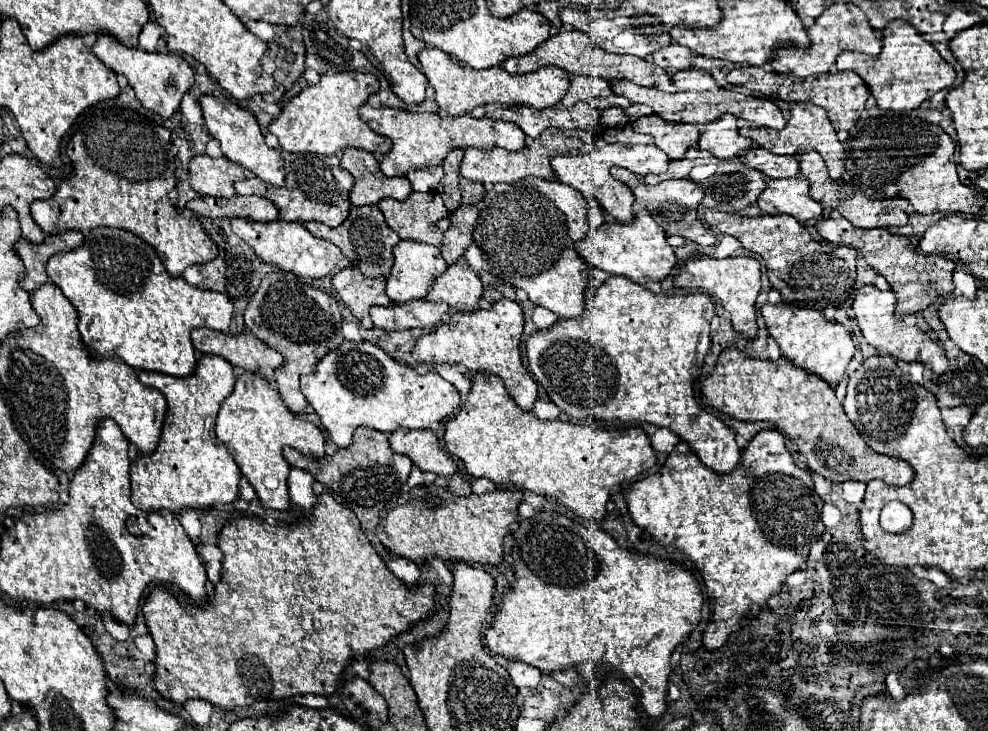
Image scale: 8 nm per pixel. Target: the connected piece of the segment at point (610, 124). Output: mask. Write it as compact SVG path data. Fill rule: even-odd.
M606 108L602 110L602 120L606 128L618 128L618 126L626 126L630 122L630 116L622 108Z

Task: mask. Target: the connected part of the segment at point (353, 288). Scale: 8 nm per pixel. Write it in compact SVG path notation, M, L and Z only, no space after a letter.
M356 266L338 270L332 276L332 288L364 328L374 326L368 312L372 306L392 304L386 296L386 278L368 278Z

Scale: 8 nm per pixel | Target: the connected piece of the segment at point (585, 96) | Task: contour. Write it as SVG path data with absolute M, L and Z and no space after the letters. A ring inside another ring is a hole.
M570 74L570 88L566 96L562 98L564 106L572 106L580 100L590 102L596 98L608 98L612 94L610 84L604 78L594 78L594 76L580 76L580 74Z

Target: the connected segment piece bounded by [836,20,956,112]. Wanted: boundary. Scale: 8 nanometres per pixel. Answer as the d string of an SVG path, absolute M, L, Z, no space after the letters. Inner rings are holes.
M902 20L890 22L882 30L882 36L883 46L878 56L870 58L860 52L842 52L836 60L838 70L854 70L864 78L872 96L876 98L876 104L882 110L902 112L920 108L922 102L932 98L932 94L936 94L942 88L948 88L954 82L954 68L938 54L938 50L932 44L922 38L919 32L913 28L906 30Z

